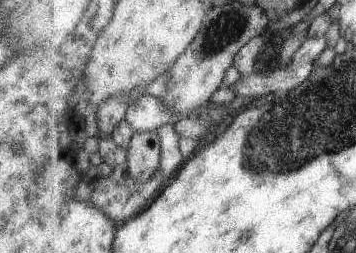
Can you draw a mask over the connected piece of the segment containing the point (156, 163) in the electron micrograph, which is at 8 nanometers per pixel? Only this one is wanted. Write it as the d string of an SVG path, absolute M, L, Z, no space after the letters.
M157 131L135 132L128 149L127 168L139 181L147 181L160 169L162 141Z

